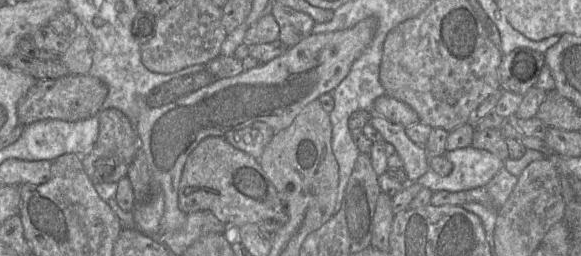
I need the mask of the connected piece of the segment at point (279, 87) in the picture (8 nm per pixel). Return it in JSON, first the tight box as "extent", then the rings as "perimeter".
{"extent":[136,18,376,233],"perimeter":[[[367,18],[346,30],[311,33],[268,62],[260,63],[232,77],[216,79],[210,85],[158,108],[149,107],[146,98],[137,97],[140,115],[136,122],[136,131],[140,140],[140,148],[146,154],[151,172],[161,184],[165,198],[165,210],[160,221],[159,233],[177,231],[186,222],[187,214],[178,207],[179,184],[187,157],[203,139],[209,136],[224,137],[227,132],[243,128],[255,121],[266,123],[275,132],[287,128],[308,103],[318,99],[324,93],[332,92],[347,76],[353,62],[371,42],[375,30],[376,20]]]}

